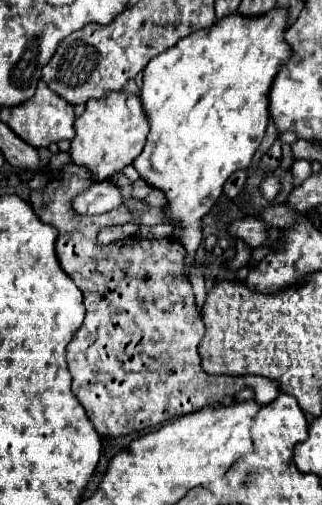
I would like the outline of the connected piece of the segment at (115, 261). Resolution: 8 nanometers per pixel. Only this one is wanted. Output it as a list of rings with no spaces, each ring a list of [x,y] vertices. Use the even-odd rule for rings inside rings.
[[[70,165],[70,173],[62,171],[58,179],[50,181],[44,191],[32,191],[30,193],[30,205],[38,219],[42,223],[52,225],[58,231],[56,239],[56,257],[62,267],[62,271],[76,283],[76,287],[84,295],[86,305],[86,319],[82,327],[78,329],[78,335],[74,335],[74,341],[68,351],[68,369],[72,375],[72,391],[80,399],[82,407],[86,409],[88,419],[92,421],[94,429],[100,435],[118,437],[118,435],[130,435],[130,433],[142,433],[148,429],[154,429],[162,425],[164,421],[178,419],[182,415],[200,411],[208,405],[222,405],[230,401],[240,389],[252,387],[258,403],[268,405],[276,399],[278,383],[266,377],[246,375],[246,377],[228,377],[228,375],[208,375],[200,367],[200,355],[198,355],[198,343],[204,335],[204,323],[202,317],[196,311],[194,305],[194,291],[188,283],[188,279],[176,277],[174,271],[184,267],[184,247],[172,237],[166,239],[124,239],[110,245],[98,245],[96,235],[102,227],[108,225],[122,225],[130,219],[128,209],[114,209],[104,215],[94,217],[80,217],[74,215],[74,209],[70,207],[72,199],[86,191],[86,187],[92,185],[88,179],[88,171],[84,167],[78,167],[78,173],[74,173],[76,165]]]

